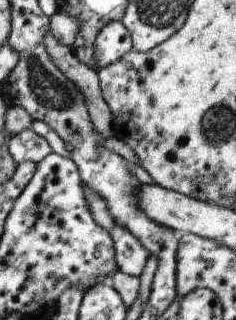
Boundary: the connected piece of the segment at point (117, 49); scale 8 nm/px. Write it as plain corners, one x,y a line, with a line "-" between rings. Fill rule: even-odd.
122,21
106,24
96,36
94,45
93,56
98,69
117,62
133,49
132,38

